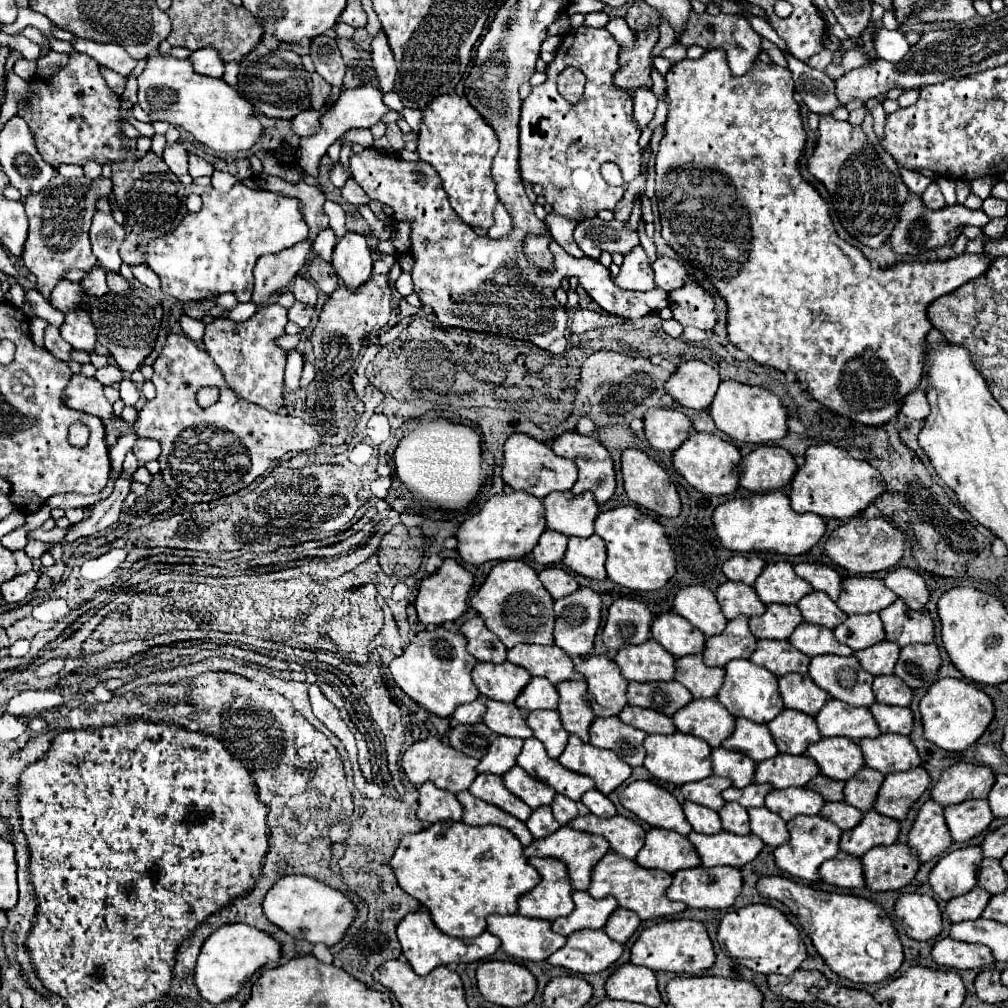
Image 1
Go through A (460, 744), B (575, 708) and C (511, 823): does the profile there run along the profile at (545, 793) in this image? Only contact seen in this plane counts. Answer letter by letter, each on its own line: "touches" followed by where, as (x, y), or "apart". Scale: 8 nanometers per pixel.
A: touches (509, 769)
B: apart
C: apart

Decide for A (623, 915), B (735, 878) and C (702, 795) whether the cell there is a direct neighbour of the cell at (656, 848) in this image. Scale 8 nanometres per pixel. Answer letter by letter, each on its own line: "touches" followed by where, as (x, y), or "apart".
A: apart
B: touches (685, 868)
C: apart

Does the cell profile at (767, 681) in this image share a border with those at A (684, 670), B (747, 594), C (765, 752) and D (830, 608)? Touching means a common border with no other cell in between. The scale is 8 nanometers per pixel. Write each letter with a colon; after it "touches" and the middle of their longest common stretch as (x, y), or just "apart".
A: touches (722, 682)
B: apart
C: touches (751, 720)
D: apart

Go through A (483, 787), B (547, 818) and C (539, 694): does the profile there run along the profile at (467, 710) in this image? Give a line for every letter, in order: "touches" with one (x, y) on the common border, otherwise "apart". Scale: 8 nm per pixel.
A: apart
B: apart
C: apart

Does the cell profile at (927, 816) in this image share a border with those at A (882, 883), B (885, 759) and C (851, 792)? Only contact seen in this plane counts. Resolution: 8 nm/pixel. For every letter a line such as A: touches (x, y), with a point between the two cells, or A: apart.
A: touches (914, 853)
B: apart
C: apart

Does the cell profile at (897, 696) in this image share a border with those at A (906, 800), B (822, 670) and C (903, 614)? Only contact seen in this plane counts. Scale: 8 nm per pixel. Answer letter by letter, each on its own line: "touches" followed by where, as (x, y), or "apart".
A: apart
B: touches (872, 689)
C: apart

